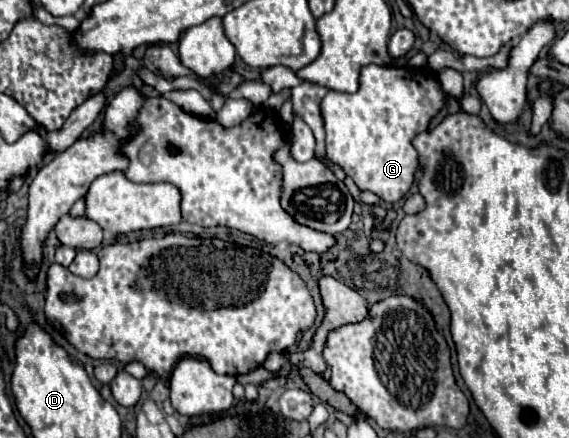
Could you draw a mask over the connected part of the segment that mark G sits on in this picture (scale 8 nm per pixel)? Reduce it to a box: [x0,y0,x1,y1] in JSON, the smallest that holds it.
[321,65,447,203]

